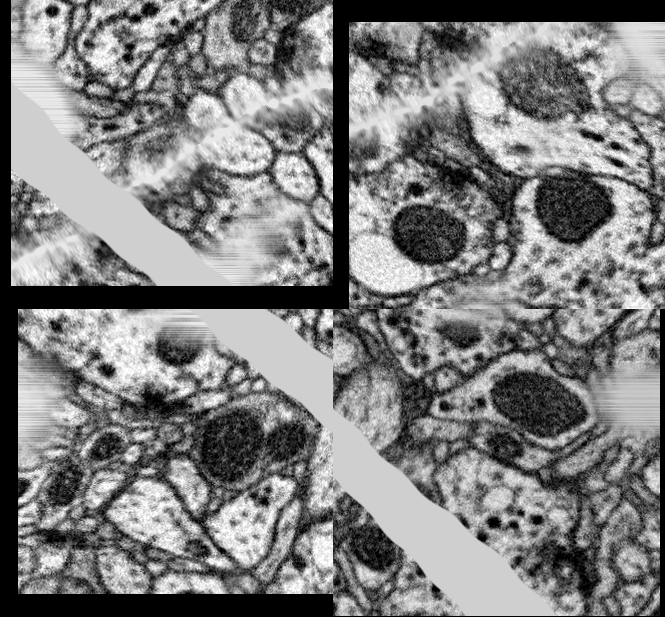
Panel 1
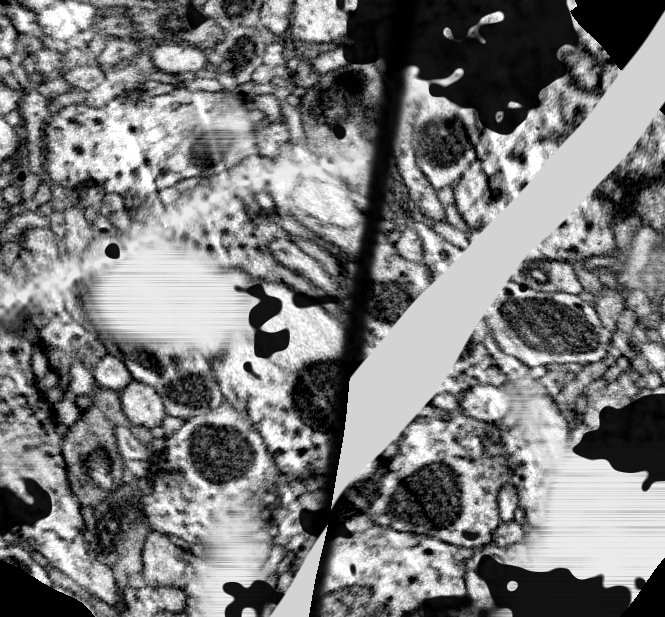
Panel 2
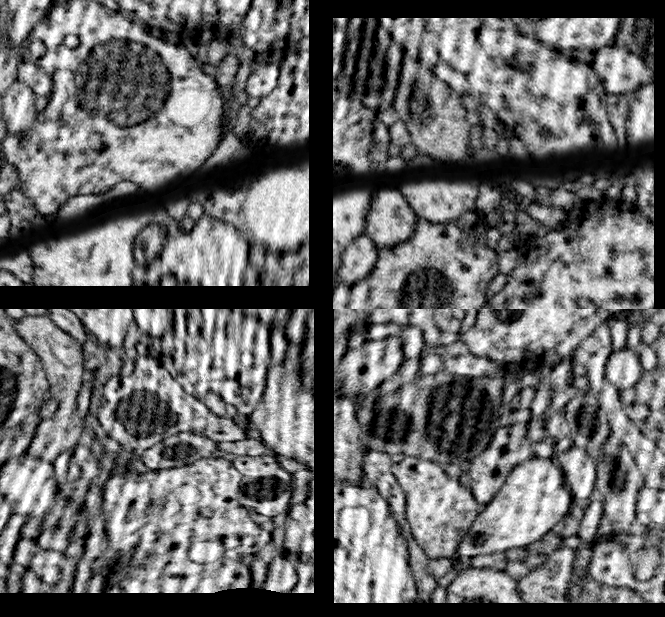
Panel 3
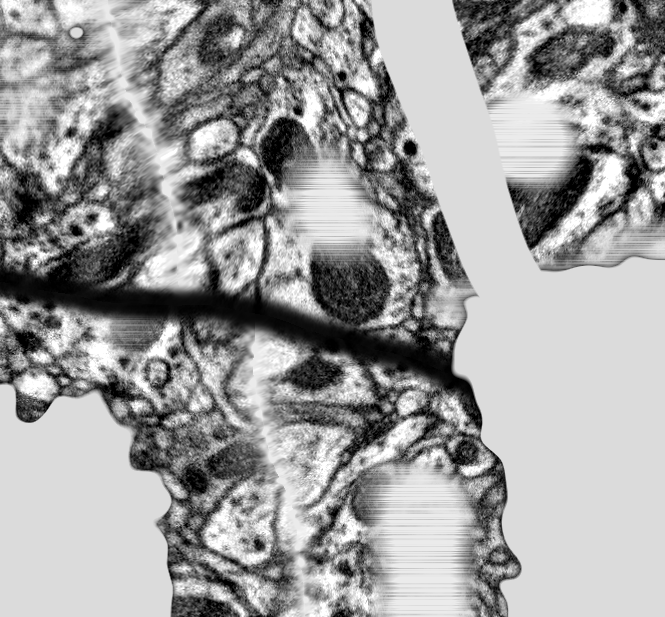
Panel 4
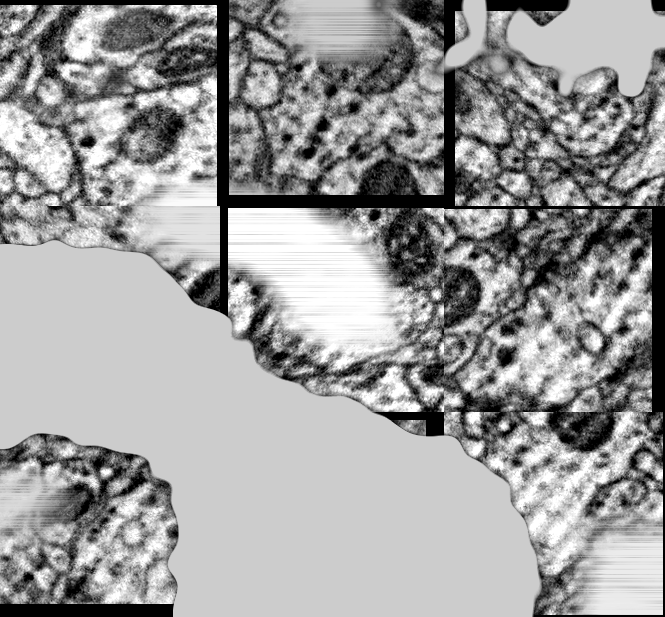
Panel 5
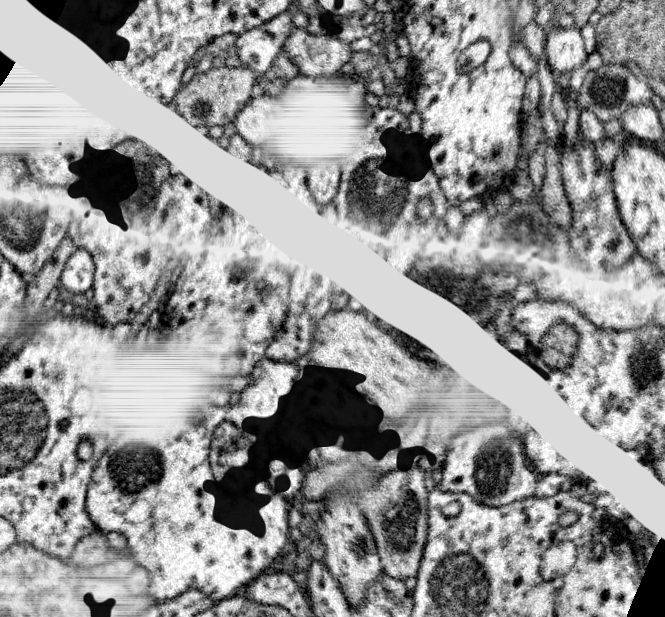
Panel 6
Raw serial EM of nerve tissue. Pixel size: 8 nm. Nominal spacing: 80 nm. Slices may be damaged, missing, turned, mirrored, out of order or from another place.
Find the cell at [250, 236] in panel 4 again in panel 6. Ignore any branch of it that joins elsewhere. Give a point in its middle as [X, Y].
[323, 181]

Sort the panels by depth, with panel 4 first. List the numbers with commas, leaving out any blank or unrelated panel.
4, 2, 1, 3, 5, 6

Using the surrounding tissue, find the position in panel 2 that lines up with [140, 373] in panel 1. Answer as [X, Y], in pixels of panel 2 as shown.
[210, 113]

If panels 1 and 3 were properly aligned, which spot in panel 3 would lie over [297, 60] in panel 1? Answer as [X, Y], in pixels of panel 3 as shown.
[364, 137]

